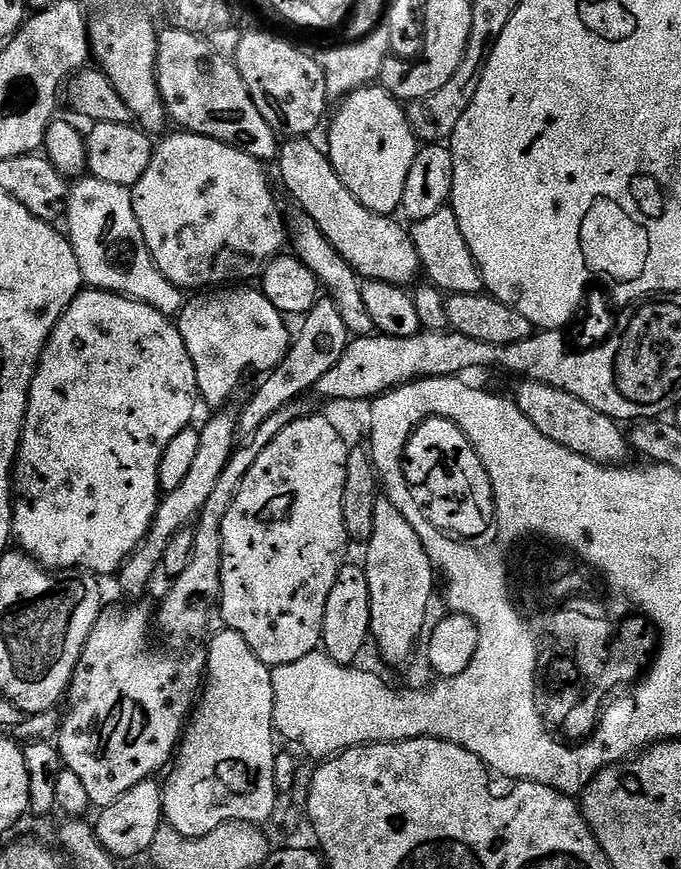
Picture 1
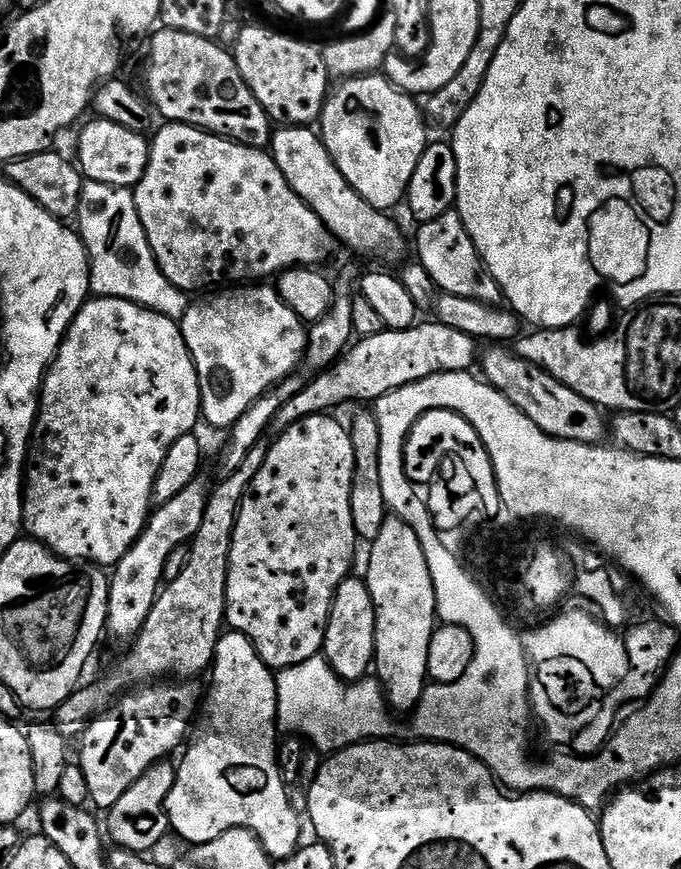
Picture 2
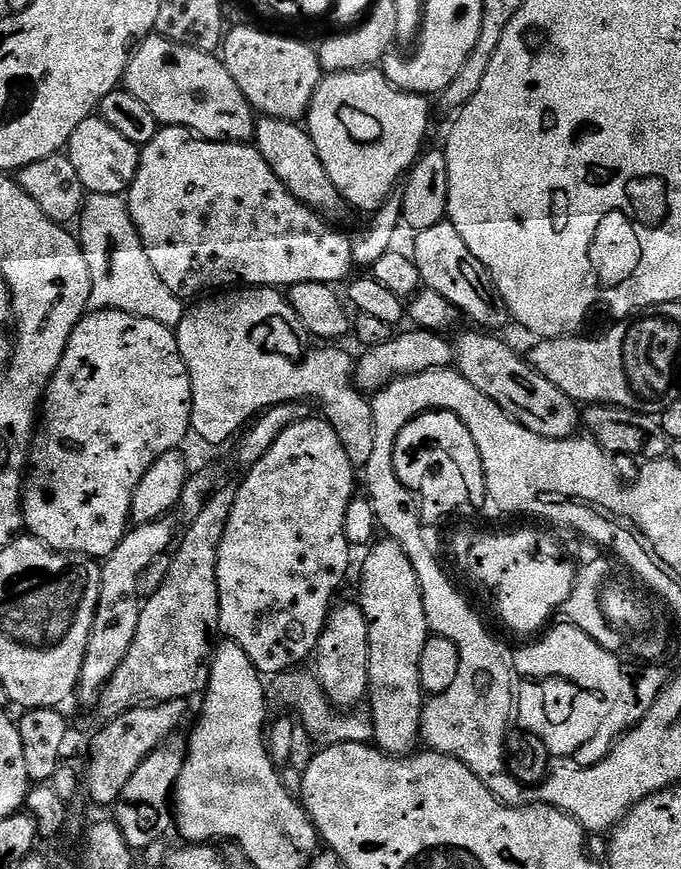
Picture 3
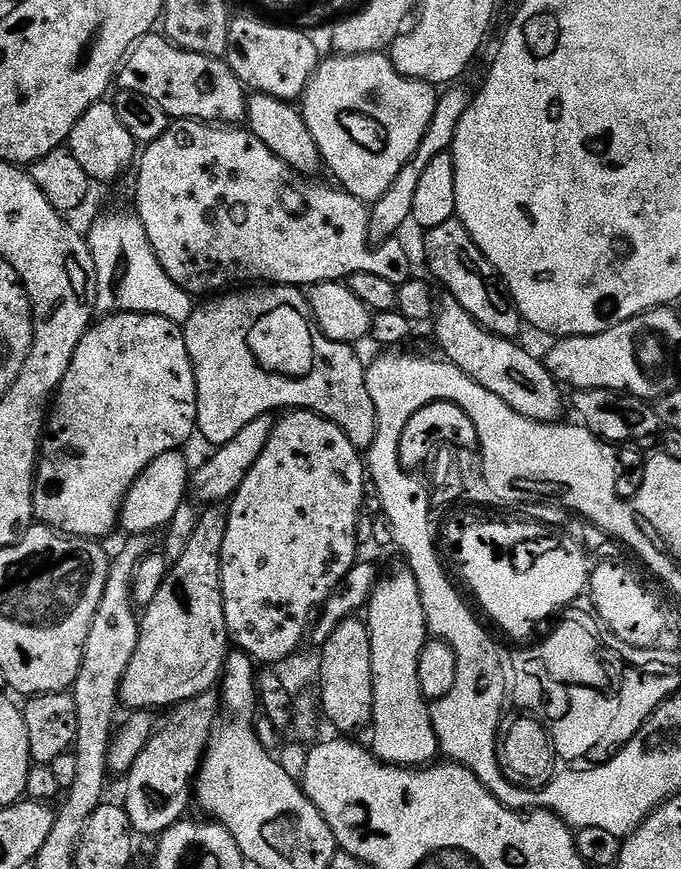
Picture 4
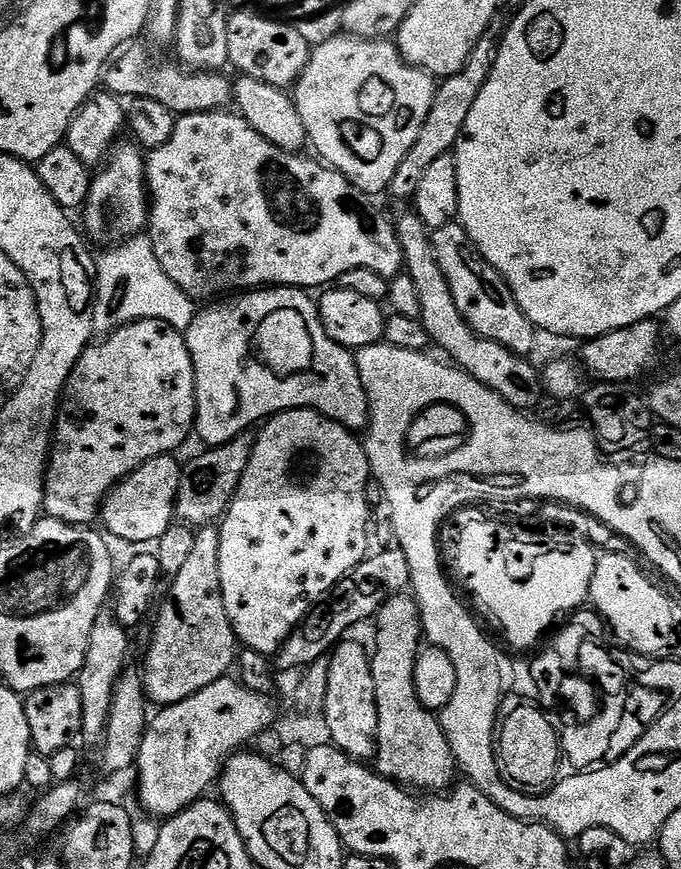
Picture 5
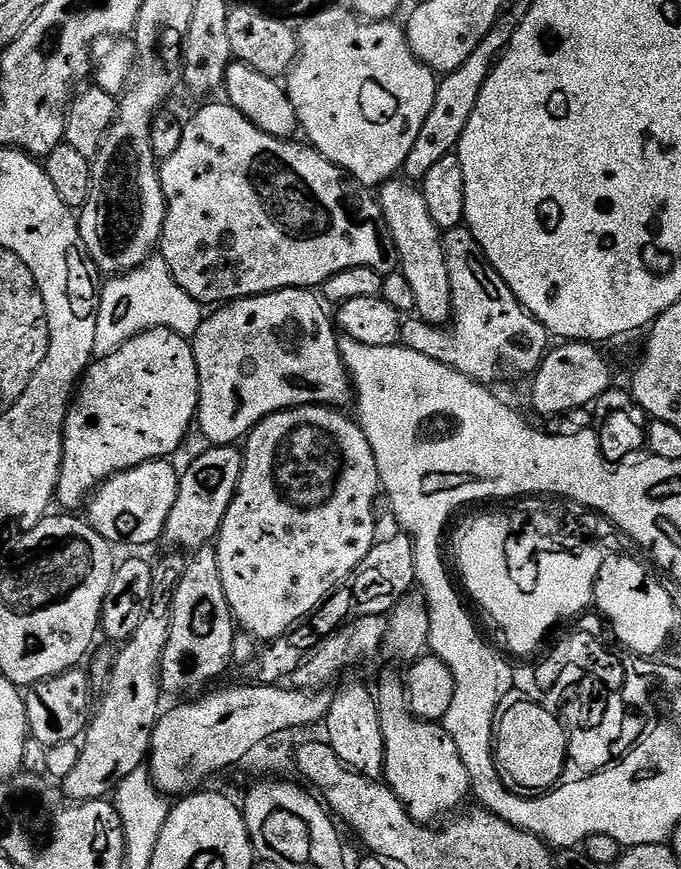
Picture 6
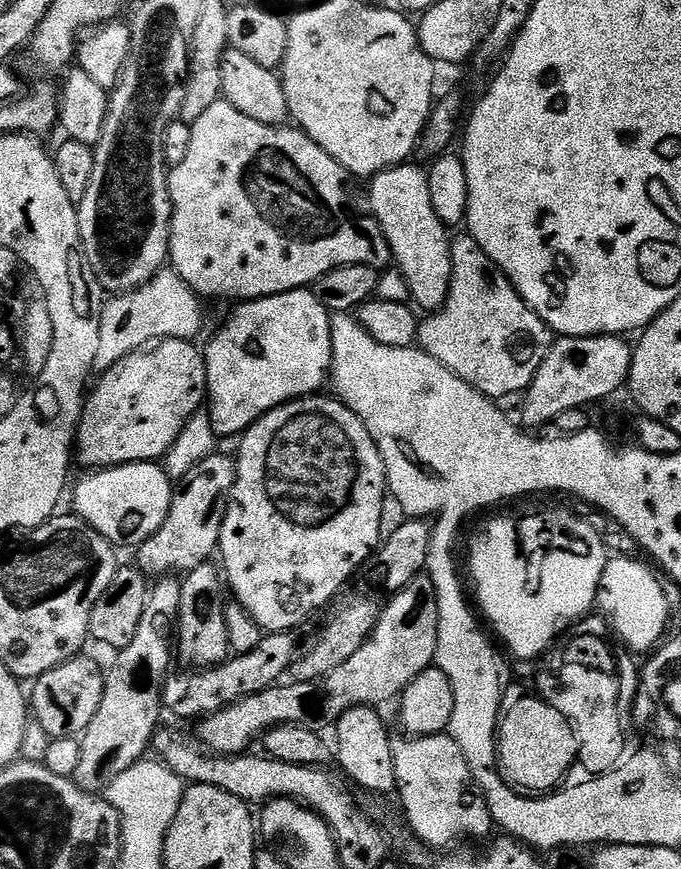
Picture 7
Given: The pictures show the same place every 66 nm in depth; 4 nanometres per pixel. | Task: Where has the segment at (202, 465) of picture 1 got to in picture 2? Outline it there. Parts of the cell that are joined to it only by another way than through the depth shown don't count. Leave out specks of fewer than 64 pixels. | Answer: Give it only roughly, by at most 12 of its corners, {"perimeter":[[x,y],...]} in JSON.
{"perimeter":[[197,478],[149,515],[108,576],[112,636],[135,638],[164,567],[198,530]]}

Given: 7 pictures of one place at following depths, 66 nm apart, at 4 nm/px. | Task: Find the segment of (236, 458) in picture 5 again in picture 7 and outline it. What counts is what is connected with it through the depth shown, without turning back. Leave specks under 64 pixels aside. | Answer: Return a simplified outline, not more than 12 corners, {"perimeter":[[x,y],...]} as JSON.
{"perimeter":[[231,455],[179,477],[135,567],[187,574],[217,555],[236,481]]}

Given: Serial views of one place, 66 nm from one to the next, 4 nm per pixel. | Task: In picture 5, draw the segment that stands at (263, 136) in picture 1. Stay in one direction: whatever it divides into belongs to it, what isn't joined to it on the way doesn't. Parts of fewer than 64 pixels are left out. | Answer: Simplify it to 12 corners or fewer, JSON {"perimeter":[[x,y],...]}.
{"perimeter":[[140,42],[106,72],[121,98],[148,96],[177,114],[227,109],[220,72],[152,64]]}

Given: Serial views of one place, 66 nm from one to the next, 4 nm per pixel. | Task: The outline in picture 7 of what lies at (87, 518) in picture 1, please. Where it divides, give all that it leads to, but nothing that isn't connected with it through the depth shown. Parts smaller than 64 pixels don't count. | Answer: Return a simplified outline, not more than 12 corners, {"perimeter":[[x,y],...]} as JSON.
{"perimeter":[[203,351],[106,369],[76,430],[88,470],[167,457],[205,407]]}

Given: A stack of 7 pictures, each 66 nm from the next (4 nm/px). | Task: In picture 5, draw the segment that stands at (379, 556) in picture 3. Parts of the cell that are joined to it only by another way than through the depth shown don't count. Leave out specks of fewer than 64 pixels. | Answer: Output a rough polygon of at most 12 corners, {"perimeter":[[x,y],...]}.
{"perimeter":[[392,596],[370,656],[375,771],[417,793],[453,787],[439,715],[414,690],[420,608]]}

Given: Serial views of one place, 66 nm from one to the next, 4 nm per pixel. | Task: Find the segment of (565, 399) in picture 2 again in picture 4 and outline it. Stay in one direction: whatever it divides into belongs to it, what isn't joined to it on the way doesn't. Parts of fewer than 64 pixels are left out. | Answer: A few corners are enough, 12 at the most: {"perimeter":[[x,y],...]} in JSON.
{"perimeter":[[444,294],[443,359],[527,420],[550,424],[566,396],[515,339]]}

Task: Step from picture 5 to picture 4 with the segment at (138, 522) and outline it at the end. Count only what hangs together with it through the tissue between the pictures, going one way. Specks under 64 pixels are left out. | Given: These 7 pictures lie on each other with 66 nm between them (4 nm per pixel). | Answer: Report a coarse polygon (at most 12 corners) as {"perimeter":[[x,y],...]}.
{"perimeter":[[177,450],[154,458],[120,505],[129,537],[167,529],[190,492]]}

